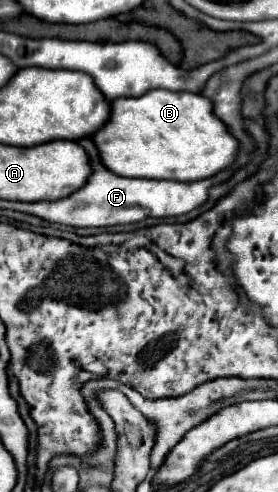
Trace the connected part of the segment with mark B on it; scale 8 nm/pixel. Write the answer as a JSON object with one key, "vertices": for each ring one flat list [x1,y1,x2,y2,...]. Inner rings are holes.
{"vertices":[[148,91,138,99,112,101,112,117,94,137,102,163,122,177,142,179,208,179,228,169,238,153,238,139,222,119,214,115,214,105,200,93]]}

